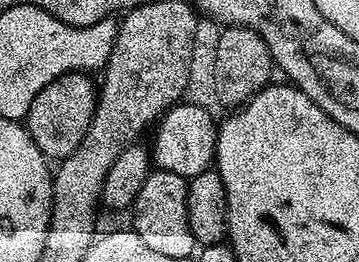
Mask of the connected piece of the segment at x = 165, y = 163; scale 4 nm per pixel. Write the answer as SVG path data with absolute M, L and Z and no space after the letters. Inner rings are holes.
M181 102L173 104L155 125L156 137L150 143L152 163L159 171L191 178L209 171L216 158L216 134L218 120L215 120L200 104Z

